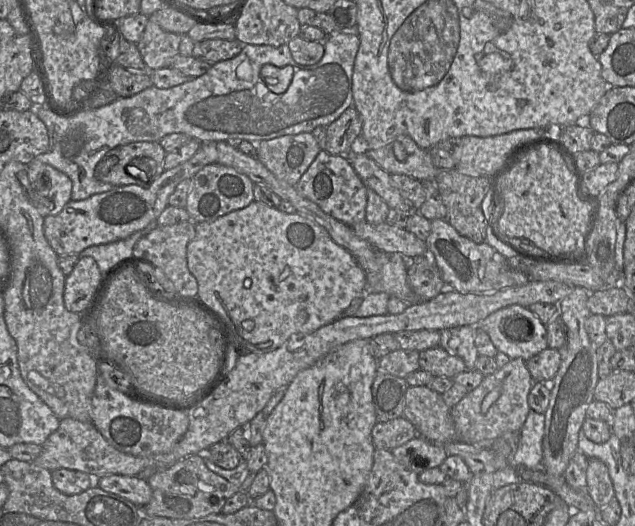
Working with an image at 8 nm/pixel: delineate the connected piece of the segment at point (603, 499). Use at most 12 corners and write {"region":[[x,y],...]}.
{"region":[[588,459],[587,492],[596,509],[615,498],[607,466]]}

